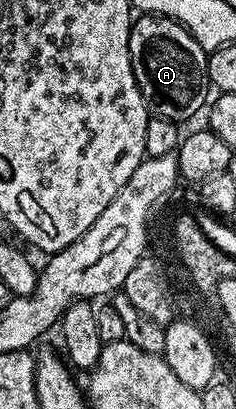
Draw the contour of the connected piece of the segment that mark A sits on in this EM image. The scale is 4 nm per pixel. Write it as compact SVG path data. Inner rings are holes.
M137 16L130 31L130 63L151 116L185 123L205 108L210 94L208 53L184 25L170 17Z

